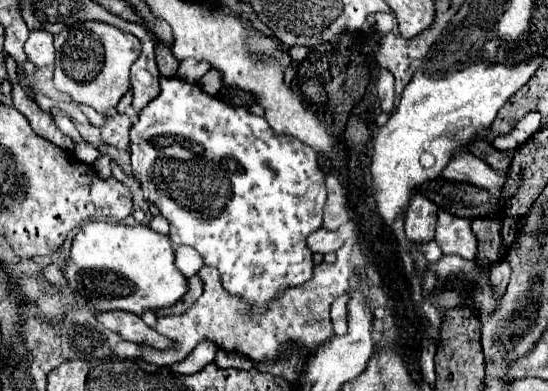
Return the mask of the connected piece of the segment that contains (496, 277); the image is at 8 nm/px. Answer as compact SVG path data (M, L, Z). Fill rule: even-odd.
M504 260L502 264L496 264L496 266L490 270L492 290L494 290L494 298L496 298L496 300L500 300L502 294L506 292L508 278L510 278L510 264L508 264L508 260Z

